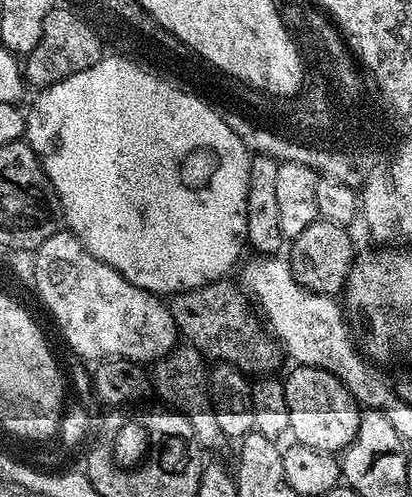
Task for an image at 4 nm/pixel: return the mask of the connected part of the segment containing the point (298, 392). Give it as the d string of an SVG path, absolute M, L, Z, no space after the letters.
M294 365L289 375L284 375L287 392L287 408L291 408L292 437L300 445L315 448L319 452L340 455L357 440L361 431L362 407L351 392L334 374L323 368Z

